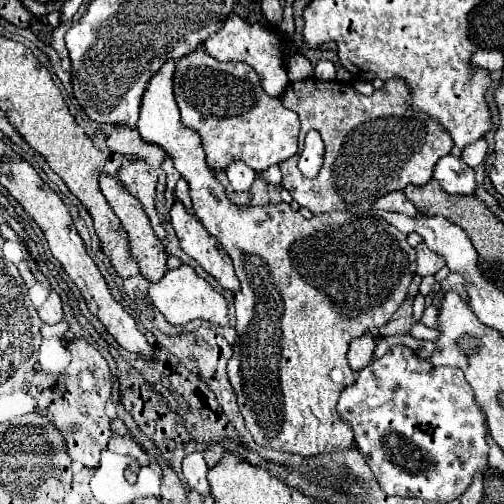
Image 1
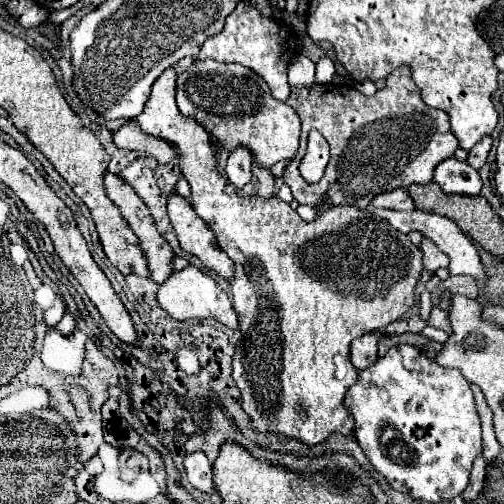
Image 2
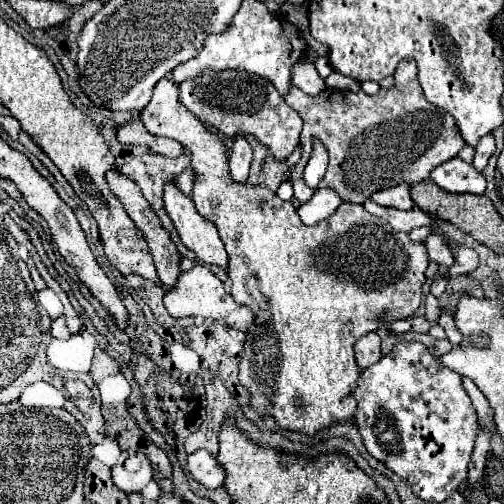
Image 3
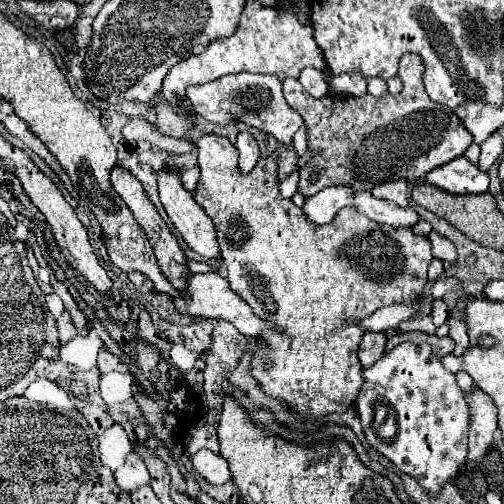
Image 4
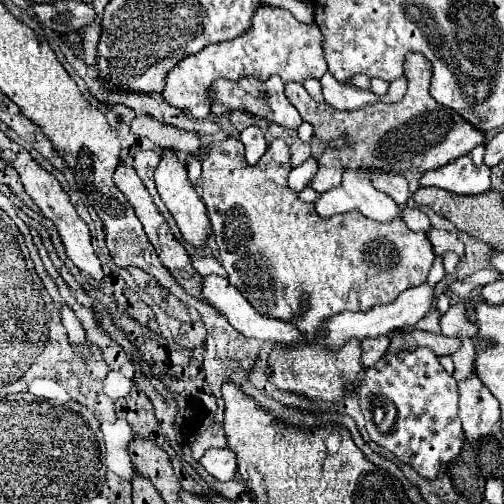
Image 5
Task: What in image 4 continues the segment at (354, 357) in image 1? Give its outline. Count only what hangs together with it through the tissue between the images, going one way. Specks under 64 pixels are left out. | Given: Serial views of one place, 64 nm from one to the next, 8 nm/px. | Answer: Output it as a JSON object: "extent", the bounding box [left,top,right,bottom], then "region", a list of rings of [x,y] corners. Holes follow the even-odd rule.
{"extent":[360,332,386,368],"region":[[[366,332],[360,344],[360,362],[362,368],[372,366],[380,356],[384,356],[384,346],[386,346],[386,334],[376,334],[376,332]]]}

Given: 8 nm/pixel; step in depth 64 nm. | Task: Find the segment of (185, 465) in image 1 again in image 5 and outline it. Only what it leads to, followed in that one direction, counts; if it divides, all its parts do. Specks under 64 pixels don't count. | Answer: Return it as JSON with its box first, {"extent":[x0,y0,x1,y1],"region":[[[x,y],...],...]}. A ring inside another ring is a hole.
{"extent":[200,448,236,482],"region":[[[222,448],[222,450],[208,450],[204,454],[204,458],[200,460],[200,464],[208,470],[208,474],[212,474],[216,480],[228,482],[236,478],[236,454],[230,452],[230,448]]]}

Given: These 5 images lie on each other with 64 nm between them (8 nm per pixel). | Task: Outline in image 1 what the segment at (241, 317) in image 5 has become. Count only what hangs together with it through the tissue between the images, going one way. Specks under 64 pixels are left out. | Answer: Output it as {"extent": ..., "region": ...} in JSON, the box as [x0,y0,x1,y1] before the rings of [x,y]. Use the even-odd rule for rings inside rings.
{"extent":[148,266,228,326],"region":[[[180,266],[176,270],[168,270],[160,282],[150,284],[148,288],[150,300],[152,304],[166,316],[166,320],[170,324],[186,324],[190,320],[202,318],[202,320],[210,320],[216,322],[220,326],[228,326],[228,302],[224,298],[224,294],[220,294],[218,290],[214,290],[204,278],[196,276],[196,272],[190,266]]]}

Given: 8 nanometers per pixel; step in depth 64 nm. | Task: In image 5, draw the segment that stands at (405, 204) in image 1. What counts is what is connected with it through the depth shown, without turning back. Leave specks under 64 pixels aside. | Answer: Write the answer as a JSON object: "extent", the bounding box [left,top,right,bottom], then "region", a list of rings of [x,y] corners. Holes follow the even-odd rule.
{"extent":[370,170,408,206],"region":[[[374,170],[370,174],[370,180],[372,180],[372,184],[376,184],[376,188],[386,192],[396,204],[400,204],[400,206],[406,204],[406,200],[408,200],[408,180],[404,176]]]}

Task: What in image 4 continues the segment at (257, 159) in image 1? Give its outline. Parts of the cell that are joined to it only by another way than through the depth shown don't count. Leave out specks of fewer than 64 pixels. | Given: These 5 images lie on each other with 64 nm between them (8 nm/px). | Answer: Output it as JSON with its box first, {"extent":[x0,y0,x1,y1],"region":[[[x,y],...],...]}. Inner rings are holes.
{"extent":[188,74,302,144],"region":[[[236,74],[236,76],[222,76],[218,80],[212,80],[208,84],[196,86],[188,90],[188,98],[192,100],[196,112],[204,116],[212,124],[228,124],[230,120],[242,120],[248,126],[254,126],[258,130],[264,130],[280,144],[290,144],[294,138],[294,132],[302,126],[302,116],[290,108],[290,104],[282,96],[282,82],[278,76],[272,74]]]}

